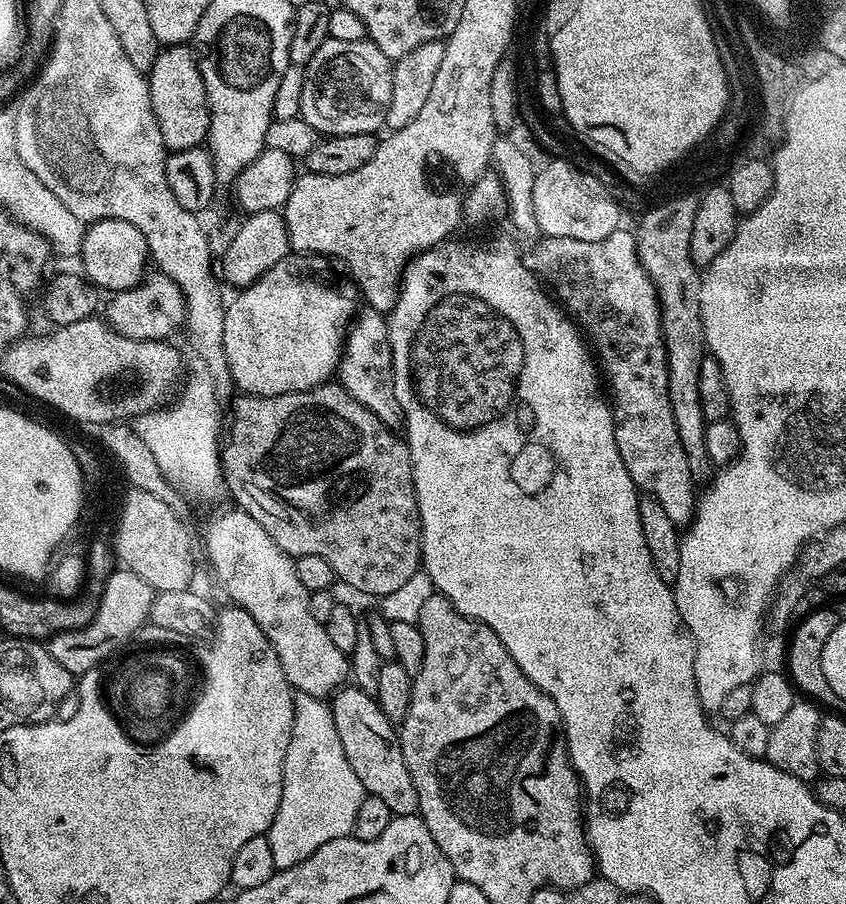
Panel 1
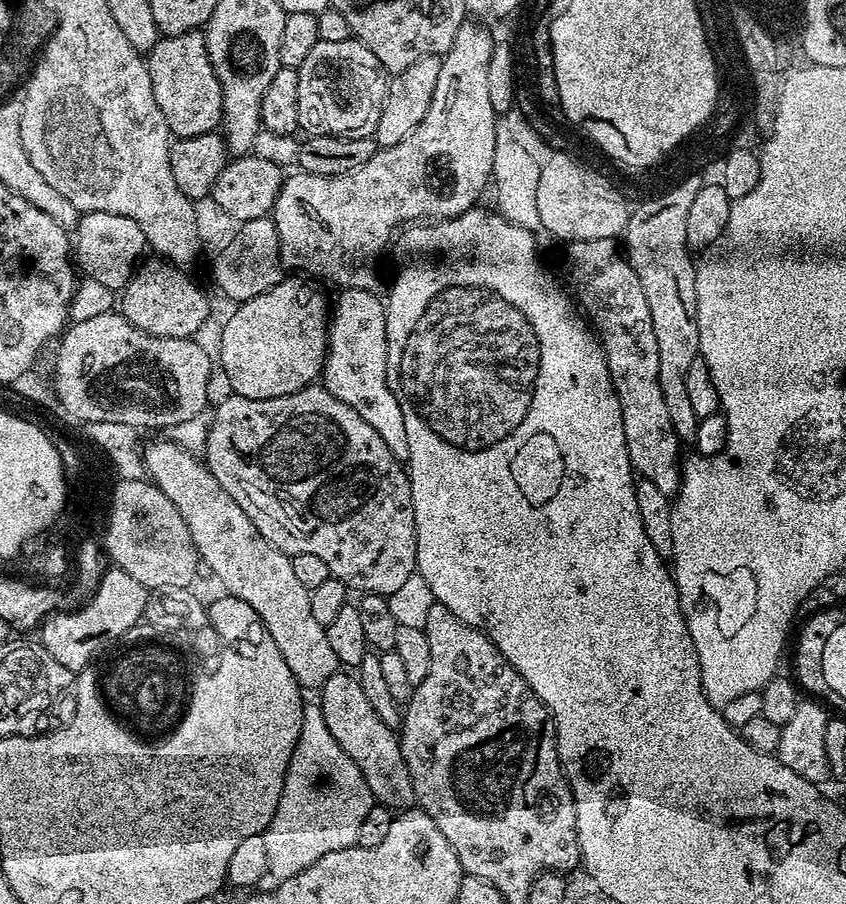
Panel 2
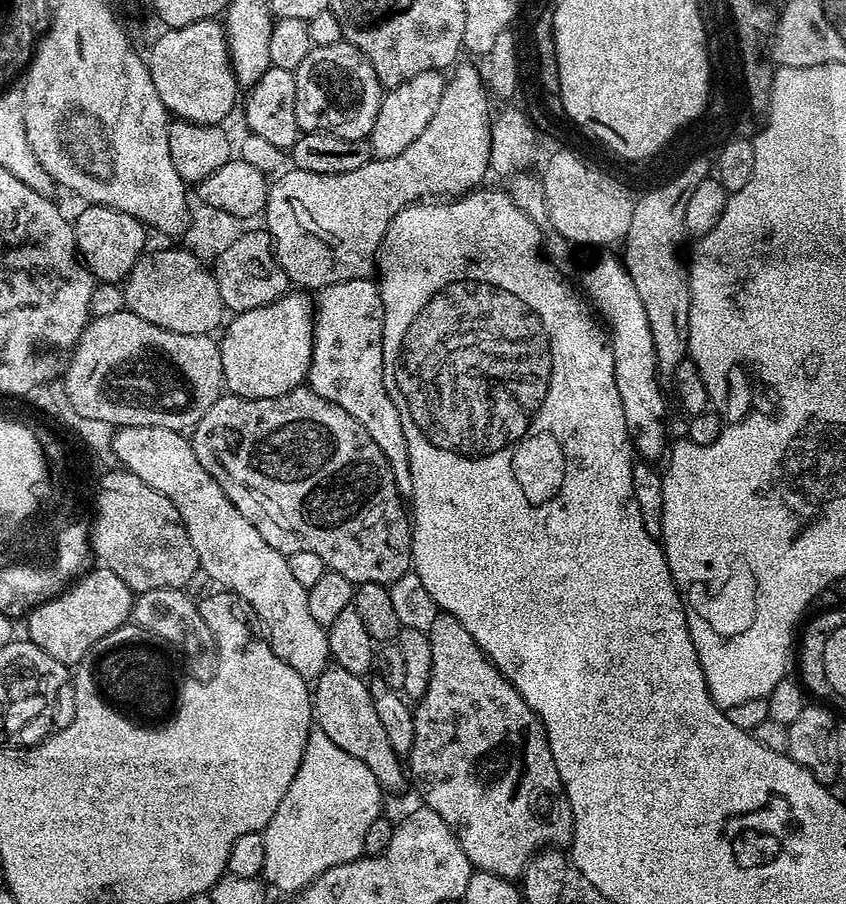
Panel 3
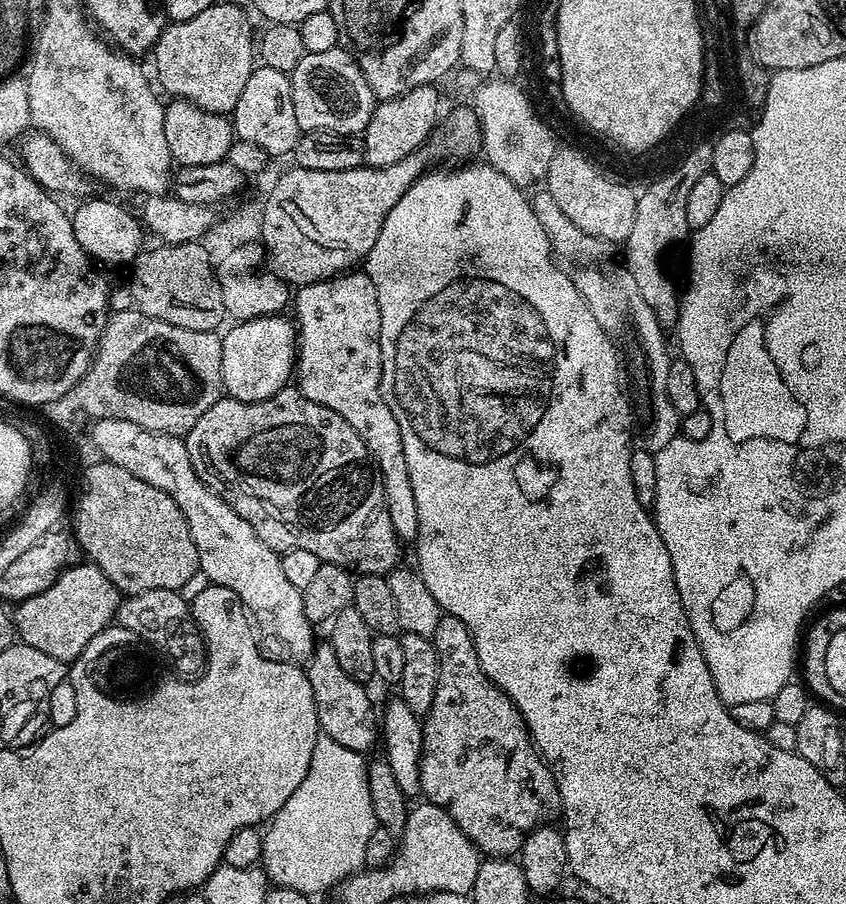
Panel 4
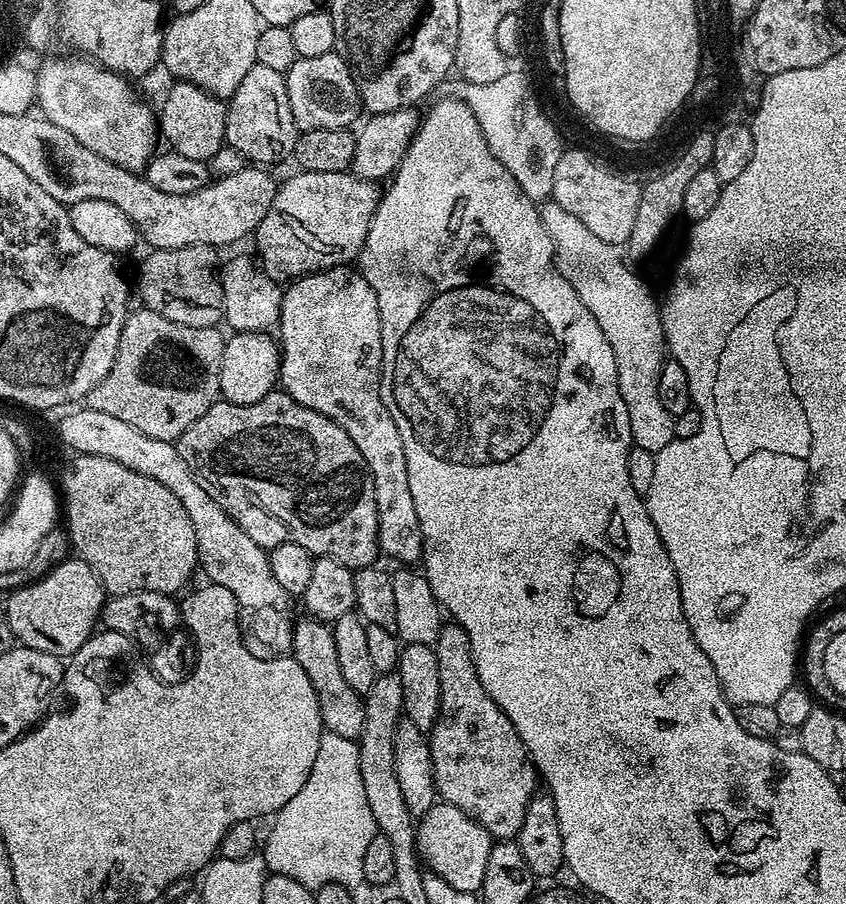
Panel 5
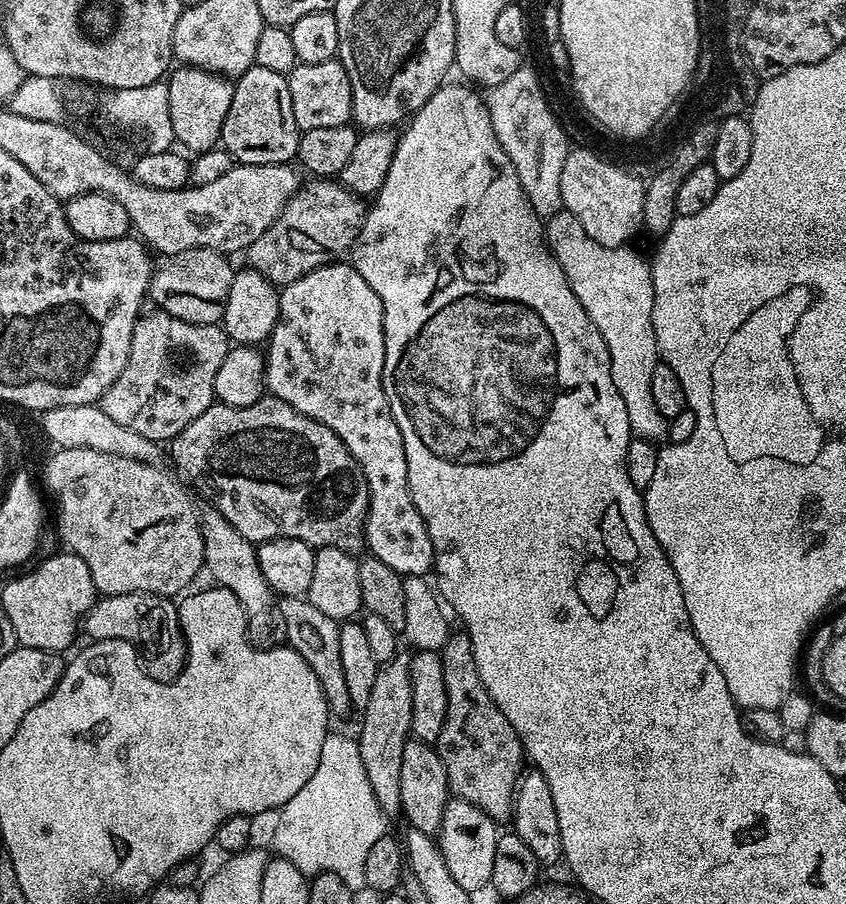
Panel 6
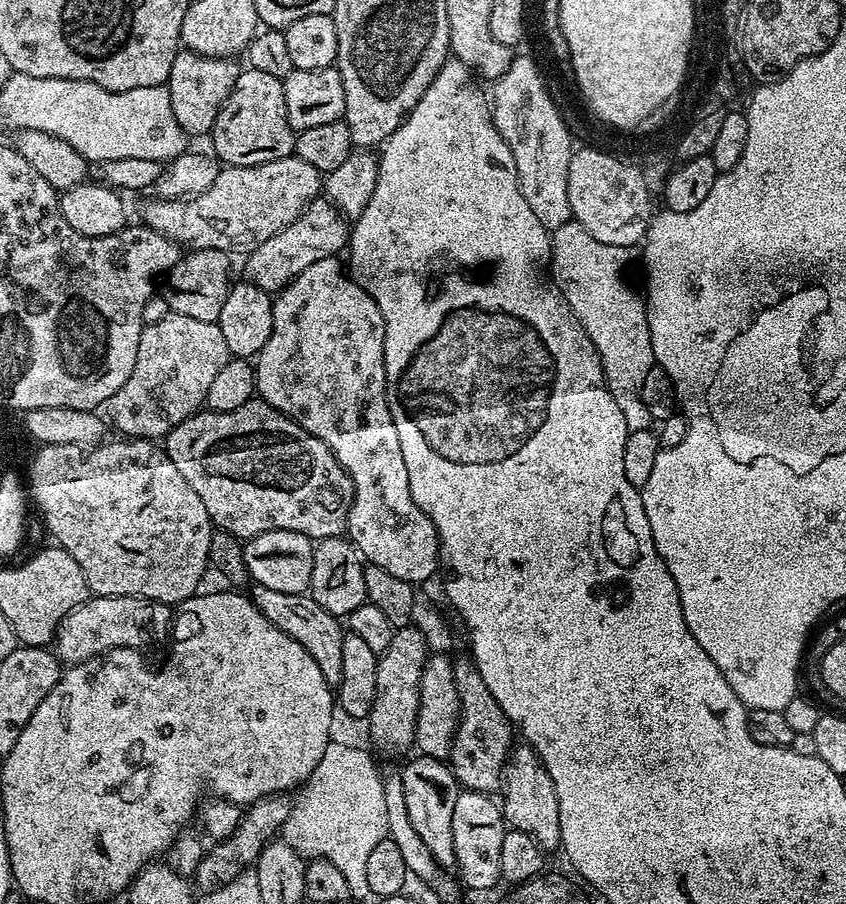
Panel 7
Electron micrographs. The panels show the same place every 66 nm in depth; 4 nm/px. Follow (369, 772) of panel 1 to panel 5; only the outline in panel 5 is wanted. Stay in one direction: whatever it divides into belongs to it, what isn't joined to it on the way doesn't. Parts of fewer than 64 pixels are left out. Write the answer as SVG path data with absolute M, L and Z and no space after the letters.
M305 615L304 620L297 619L292 625L291 655L306 670L306 678L310 678L310 686L314 686L314 694L318 694L318 710L322 714L325 732L342 734L342 738L359 741L366 726L366 710L364 696L354 690L354 686L346 683L338 663L338 653L334 646L334 634L331 623L316 620Z

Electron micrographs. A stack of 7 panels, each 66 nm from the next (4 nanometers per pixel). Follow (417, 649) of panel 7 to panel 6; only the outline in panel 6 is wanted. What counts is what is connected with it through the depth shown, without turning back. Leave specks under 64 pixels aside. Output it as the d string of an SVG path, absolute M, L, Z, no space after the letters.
M397 654L393 660L381 664L378 678L374 678L374 686L370 693L370 702L362 709L364 721L360 724L358 739L362 766L366 766L366 778L370 781L370 790L374 790L374 798L384 811L385 817L397 815L402 806L402 750L412 736L412 691L410 690L409 657Z

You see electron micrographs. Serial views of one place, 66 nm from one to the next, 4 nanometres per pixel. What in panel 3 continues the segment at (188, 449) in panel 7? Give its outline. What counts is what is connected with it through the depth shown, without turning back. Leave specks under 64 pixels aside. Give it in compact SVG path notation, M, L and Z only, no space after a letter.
M307 386L295 388L281 396L262 398L261 400L247 400L241 396L222 394L214 402L214 406L210 406L210 410L206 410L206 414L202 414L196 427L191 429L190 439L198 462L202 462L202 466L206 466L206 470L212 475L214 482L218 482L218 486L222 486L226 498L230 498L230 502L234 502L236 509L256 527L258 534L262 534L262 538L266 538L266 542L270 542L270 546L274 546L274 550L285 554L298 550L307 550L309 554L318 554L318 558L322 558L327 571L342 574L342 578L349 580L353 586L357 584L390 586L394 582L398 582L398 578L402 578L402 574L413 571L410 512L394 482L394 474L386 462L386 454L382 454L382 450L378 450L378 442L374 442L374 438L370 438L370 434L366 434L366 426L362 426L362 422L358 422L358 418L350 418L350 414L346 414L346 410L342 410L342 406L334 406L334 402L326 402L326 398L322 398Z

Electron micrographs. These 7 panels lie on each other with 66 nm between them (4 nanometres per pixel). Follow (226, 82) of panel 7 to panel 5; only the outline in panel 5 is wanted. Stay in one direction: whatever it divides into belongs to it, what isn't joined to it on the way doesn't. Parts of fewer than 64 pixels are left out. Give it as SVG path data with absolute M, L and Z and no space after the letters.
M173 83L173 88L164 96L164 105L158 108L158 128L168 139L167 147L178 154L186 154L186 158L211 161L218 150L225 147L224 131L226 130L226 114L228 105L225 101L212 96L193 84Z

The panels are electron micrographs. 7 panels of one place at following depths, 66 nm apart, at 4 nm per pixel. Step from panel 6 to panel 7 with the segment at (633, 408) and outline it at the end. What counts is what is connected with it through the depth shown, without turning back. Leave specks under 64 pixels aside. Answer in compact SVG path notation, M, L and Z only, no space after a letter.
M575 220L551 229L552 263L551 279L564 293L564 300L580 320L580 325L598 350L604 371L604 385L610 390L622 418L626 418L629 432L652 428L654 421L650 410L642 402L642 381L656 364L650 346L650 326L645 297L632 285L628 267L632 264L632 248L606 246L598 242Z

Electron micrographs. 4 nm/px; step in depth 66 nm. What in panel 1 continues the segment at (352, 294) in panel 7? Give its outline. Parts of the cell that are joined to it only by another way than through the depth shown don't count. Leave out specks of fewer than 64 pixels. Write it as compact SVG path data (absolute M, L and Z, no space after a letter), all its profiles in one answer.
M370 307L353 319L344 342L344 351L338 365L338 383L370 414L377 416L387 428L396 430L401 427L402 413L398 398L394 394L392 381L392 347L388 341L388 322L386 316Z

